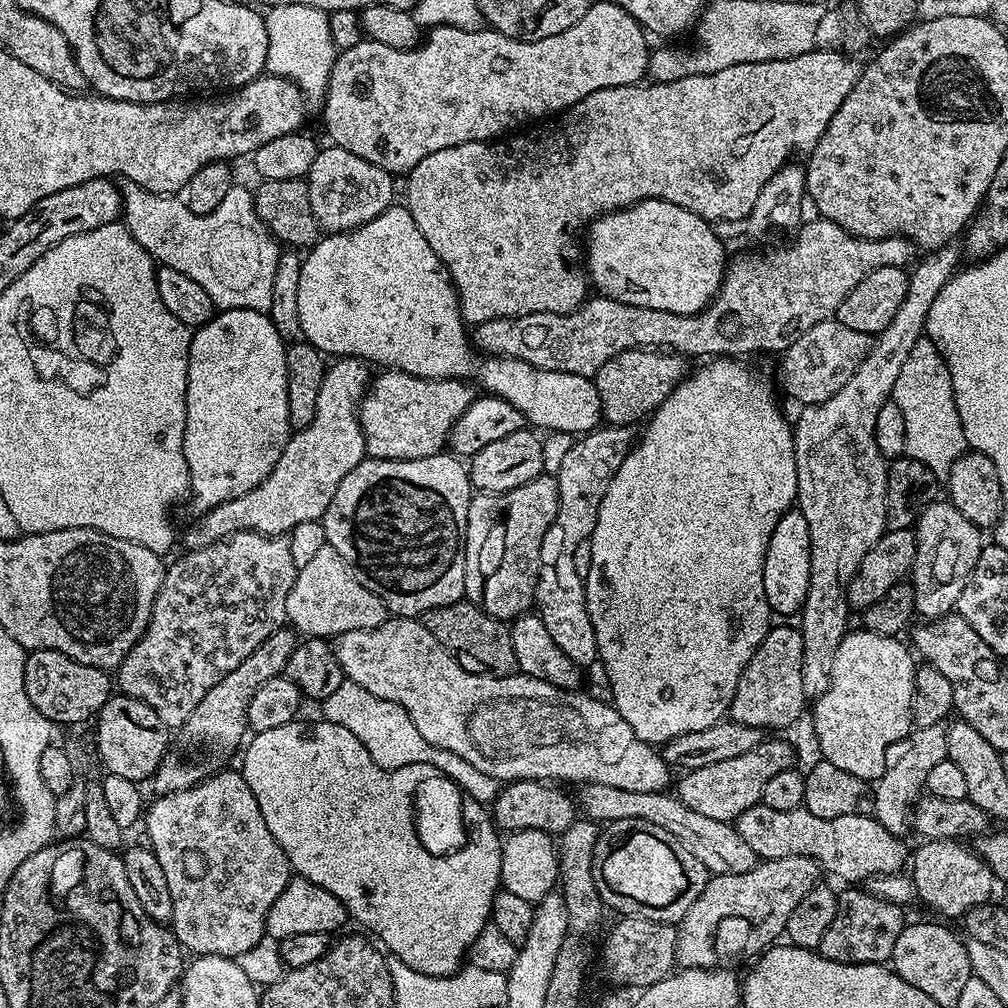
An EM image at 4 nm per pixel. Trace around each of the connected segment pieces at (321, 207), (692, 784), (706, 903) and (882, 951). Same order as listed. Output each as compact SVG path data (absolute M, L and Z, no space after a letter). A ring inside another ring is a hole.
M327 147L317 151L314 166L310 166L306 177L310 210L314 210L316 223L325 233L349 232L393 207L393 173L366 162L366 158L358 158L358 154L350 154L350 150Z
M766 738L763 743L754 746L754 750L749 750L738 758L726 758L722 762L714 762L714 766L685 771L674 792L683 804L690 806L690 810L698 814L735 822L745 810L760 803L766 782L770 782L774 774L782 774L782 770L793 767L793 764L792 748L786 741Z
M791 856L790 858L774 858L757 863L754 870L746 874L722 874L712 876L706 890L698 894L698 902L686 910L686 914L678 922L676 933L676 962L681 969L685 968L718 968L731 965L731 960L744 960L747 956L756 958L765 950L773 947L785 935L784 927L794 914L794 906L810 894L821 883L822 869L814 858Z
M848 886L836 897L834 922L822 934L819 953L828 960L843 964L884 964L891 961L894 942L902 934L906 923L905 909L894 902L886 902L860 886Z

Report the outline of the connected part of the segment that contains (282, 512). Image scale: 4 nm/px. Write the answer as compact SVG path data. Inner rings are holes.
M356 356L333 359L324 369L317 409L310 426L289 435L282 458L278 458L274 470L270 470L268 477L254 486L254 490L214 506L199 517L197 524L182 532L183 547L188 550L201 548L239 532L284 536L298 526L298 522L323 518L342 478L346 478L346 474L366 458L364 436L360 432L360 402L370 383L368 371L369 365Z

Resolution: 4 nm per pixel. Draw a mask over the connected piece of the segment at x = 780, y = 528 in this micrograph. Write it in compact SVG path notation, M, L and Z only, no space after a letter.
M790 510L778 518L774 534L764 555L762 586L766 590L766 602L773 613L780 618L792 618L799 613L806 602L806 590L810 590L810 526L798 510Z

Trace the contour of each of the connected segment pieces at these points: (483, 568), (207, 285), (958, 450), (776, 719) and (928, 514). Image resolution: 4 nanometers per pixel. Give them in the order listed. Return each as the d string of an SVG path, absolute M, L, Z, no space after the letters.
M542 474L526 486L509 492L473 495L464 539L464 594L469 604L483 608L495 620L511 622L533 607L540 573L542 538L558 514L558 482L555 475Z
M127 182L119 185L120 195L124 197L124 211L122 223L128 229L157 265L179 270L182 274L194 278L206 294L210 294L213 305L217 309L233 308L234 310L270 310L270 298L274 294L274 270L278 266L278 258L282 251L275 236L269 232L267 226L258 218L258 210L254 206L254 192L251 187L240 188L233 186L222 198L218 210L209 212L195 212L184 205L183 199L172 194L148 192L136 184Z
M922 338L914 342L914 350L910 350L906 363L902 365L902 371L898 373L898 382L894 382L891 399L898 406L898 410L902 410L902 419L906 421L904 447L906 455L930 466L930 470L934 470L937 478L947 477L950 466L965 452L966 445L962 422L958 418L958 406L954 402L954 386L950 382L950 370L932 340Z
M784 622L781 628L769 627L766 638L758 646L756 653L750 658L746 670L738 678L738 690L734 690L734 698L730 709L731 719L737 720L742 726L769 730L768 728L788 728L800 715L805 715L806 697L802 690L802 634L799 627Z
M937 499L936 503L920 509L920 516L914 525L916 533L916 553L910 573L910 583L916 612L925 621L937 620L939 616L947 616L955 609L958 598L962 598L962 590L974 570L974 562L978 562L978 554L984 549L986 540L982 538L982 529L974 526L970 518L962 515L956 507L947 499Z

